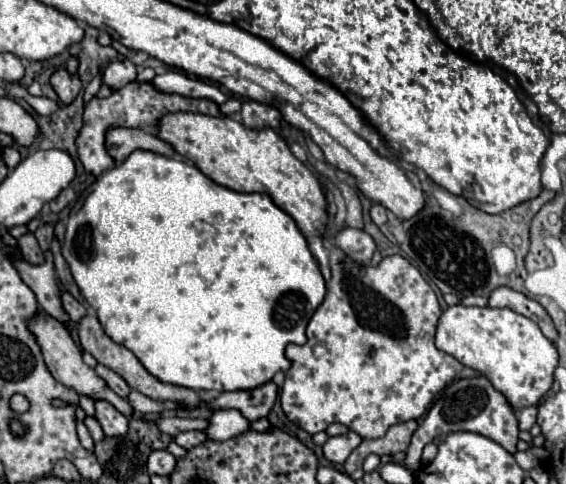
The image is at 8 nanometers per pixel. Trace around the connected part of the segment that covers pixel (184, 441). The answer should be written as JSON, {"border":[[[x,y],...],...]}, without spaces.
{"border":[[[186,431],[186,433],[180,433],[174,437],[174,441],[184,447],[184,449],[192,449],[204,441],[208,441],[208,435],[204,431]]]}

